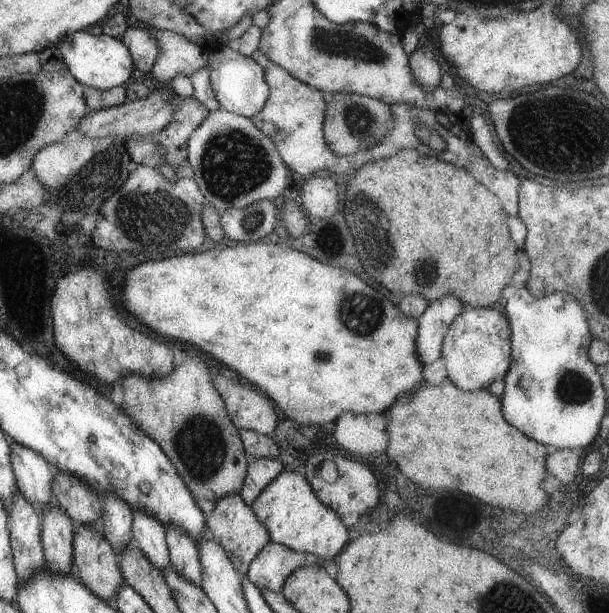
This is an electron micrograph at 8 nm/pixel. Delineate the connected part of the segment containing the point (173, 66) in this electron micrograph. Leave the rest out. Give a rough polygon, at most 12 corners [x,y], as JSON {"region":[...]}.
{"region":[[169,30],[147,31],[160,53],[150,72],[170,87],[175,74],[189,78],[208,54]]}

